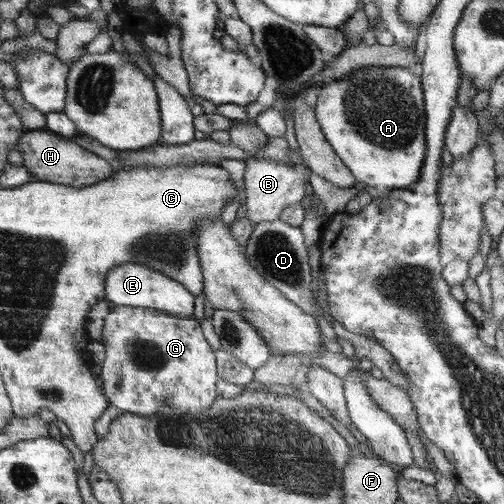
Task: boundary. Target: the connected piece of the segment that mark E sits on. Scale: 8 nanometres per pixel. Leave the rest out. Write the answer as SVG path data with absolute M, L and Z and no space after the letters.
M128 262L127 265L116 266L107 275L107 300L120 306L140 306L152 308L166 314L174 314L180 318L194 317L194 294L182 283L170 279L151 267Z

